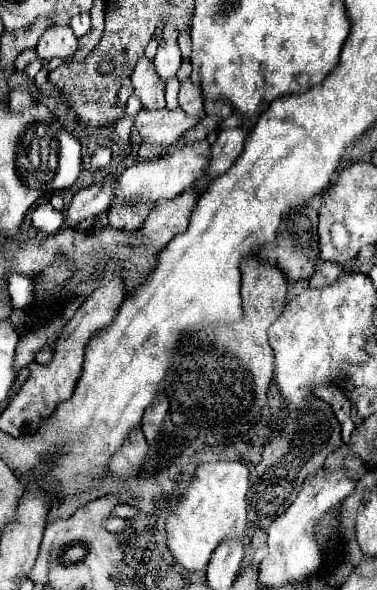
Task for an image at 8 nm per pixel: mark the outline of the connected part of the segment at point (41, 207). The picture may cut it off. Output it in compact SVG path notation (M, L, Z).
M41 201L33 209L31 217L33 217L33 227L47 233L47 235L55 235L63 225L63 215L59 211L55 211L49 201Z

